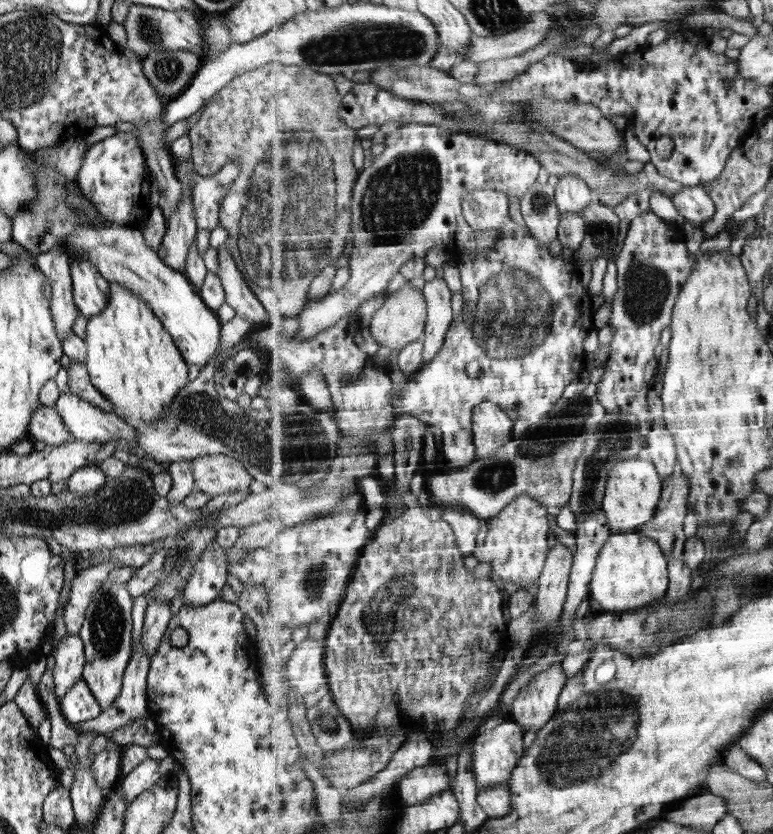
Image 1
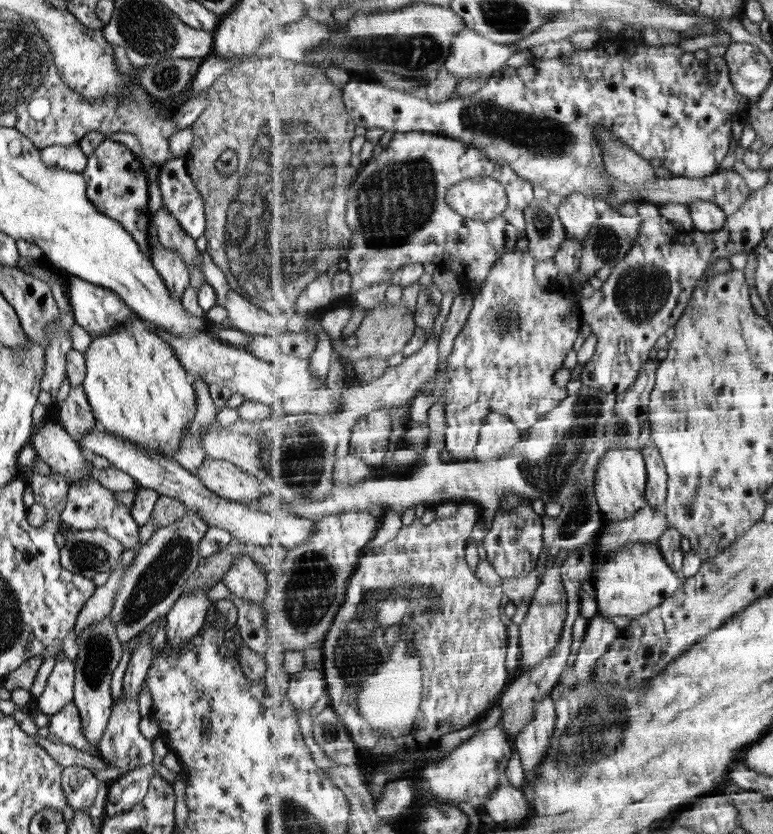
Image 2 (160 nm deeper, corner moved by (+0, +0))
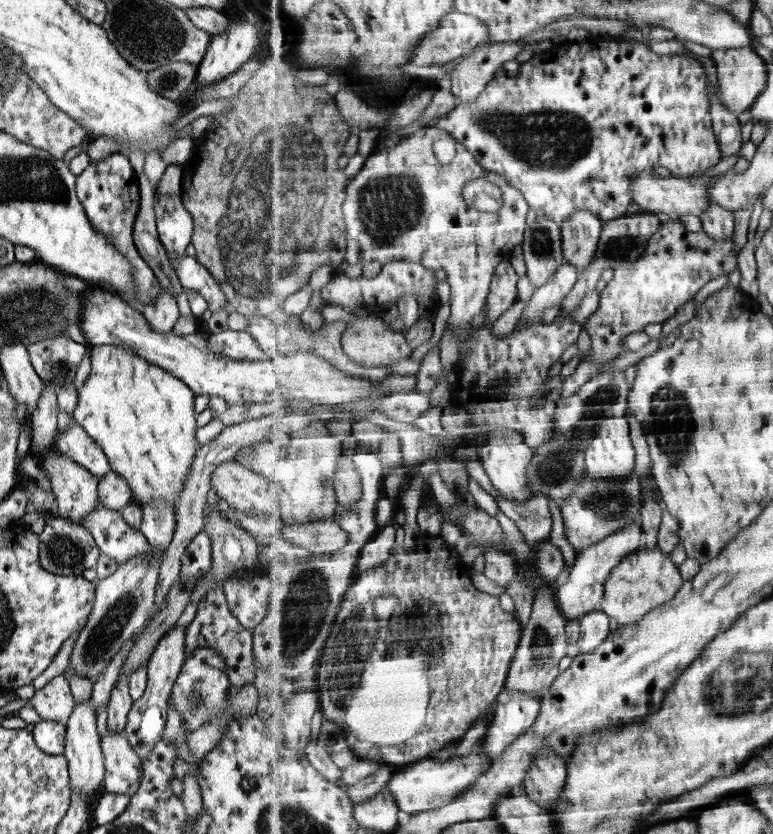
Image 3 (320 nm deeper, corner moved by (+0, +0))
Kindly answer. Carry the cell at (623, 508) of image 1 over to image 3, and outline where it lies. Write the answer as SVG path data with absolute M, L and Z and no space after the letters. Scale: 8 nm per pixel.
M625 417L607 418L605 422L599 422L595 426L595 432L586 447L586 470L592 478L603 480L623 480L627 478L635 468L635 448L629 432L629 422Z

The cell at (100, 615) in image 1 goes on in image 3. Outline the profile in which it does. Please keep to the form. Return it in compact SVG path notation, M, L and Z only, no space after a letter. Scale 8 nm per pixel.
M91 698L87 699L87 701L74 704L71 714L68 716L68 719L64 722L64 727L65 727L65 744L63 745L63 750L62 750L61 755L63 756L63 759L67 761L67 775L69 775L68 776L68 788L70 789L70 794L71 794L71 788L72 788L72 790L78 790L78 794L80 794L80 796L82 796L84 800L90 800L90 796L94 796L95 790L97 790L97 788L101 786L102 778L104 776L103 756L102 756L102 752L100 749L100 738L95 728L95 713L93 710L93 705L91 705Z

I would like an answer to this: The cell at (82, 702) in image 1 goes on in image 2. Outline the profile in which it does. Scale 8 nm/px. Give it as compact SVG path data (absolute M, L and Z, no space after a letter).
M71 702L59 712L50 715L46 724L47 734L55 744L69 744L101 760L97 750L92 748L82 735L79 713L76 708Z

